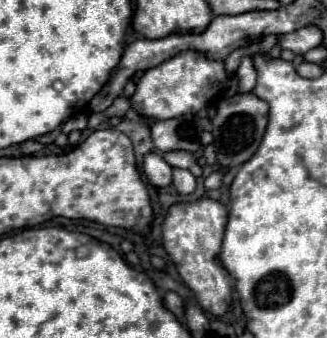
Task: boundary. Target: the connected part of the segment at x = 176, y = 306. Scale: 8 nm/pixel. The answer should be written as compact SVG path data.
M173 291L165 293L163 303L165 303L165 307L167 307L167 309L177 317L177 319L183 317L183 299L181 299L177 293L173 293Z

